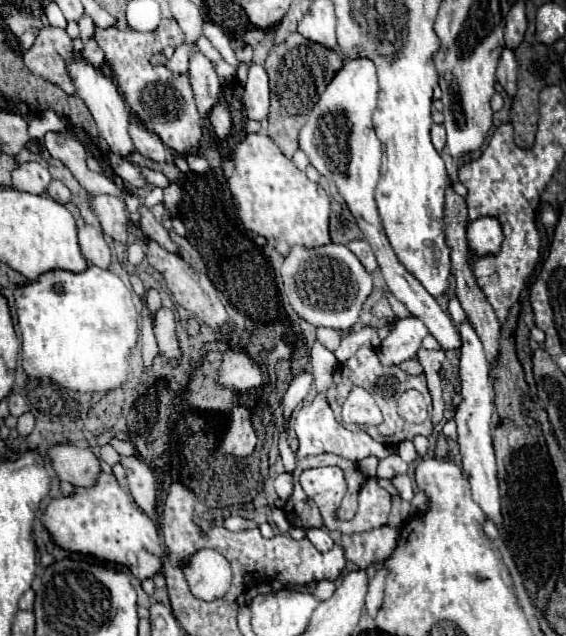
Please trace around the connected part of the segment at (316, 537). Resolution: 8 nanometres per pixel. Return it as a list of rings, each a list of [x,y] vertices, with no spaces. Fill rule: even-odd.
[[[308,529],[308,539],[318,551],[330,551],[334,547],[334,541],[330,539],[326,529]]]

